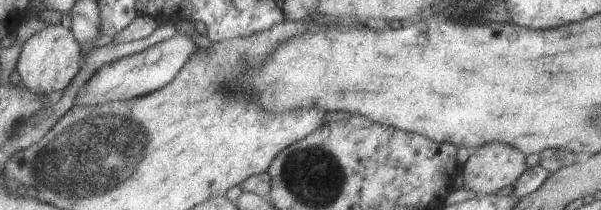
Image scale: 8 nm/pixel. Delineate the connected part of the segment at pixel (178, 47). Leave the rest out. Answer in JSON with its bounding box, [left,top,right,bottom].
[75,33,199,107]

